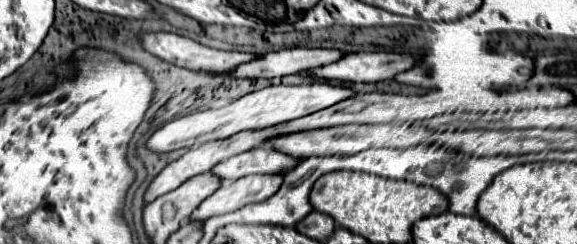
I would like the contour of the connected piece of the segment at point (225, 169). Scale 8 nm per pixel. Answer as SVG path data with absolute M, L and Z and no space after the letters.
M256 147L218 163L212 169L212 173L216 173L224 181L234 181L254 173L282 173L282 171L294 169L300 163L302 159L284 155L274 147Z

